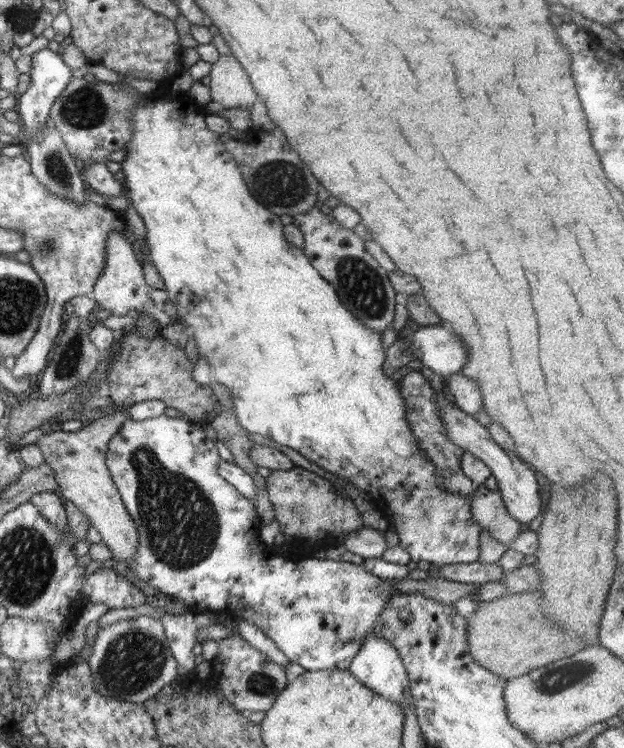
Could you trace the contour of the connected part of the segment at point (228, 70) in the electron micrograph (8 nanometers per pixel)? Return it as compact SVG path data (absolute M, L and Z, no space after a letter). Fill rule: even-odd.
M222 55L217 61L214 61L205 83L211 90L212 100L222 104L224 108L250 109L260 98L252 87L244 68L234 55Z

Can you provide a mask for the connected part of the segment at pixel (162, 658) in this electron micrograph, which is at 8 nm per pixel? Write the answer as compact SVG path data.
M153 616L120 619L100 627L93 640L88 665L98 694L123 702L144 703L177 678L177 661L171 653L164 627Z

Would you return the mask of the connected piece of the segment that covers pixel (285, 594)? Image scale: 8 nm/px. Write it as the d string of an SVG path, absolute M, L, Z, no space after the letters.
M160 415L154 418L149 418L146 420L130 420L123 422L122 426L119 428L120 431L118 431L113 437L112 440L110 440L107 451L106 451L106 467L108 468L108 471L110 473L110 476L112 477L112 480L115 482L116 488L118 489L118 492L120 493L120 496L122 497L124 506L126 507L126 510L130 513L130 516L132 517L132 520L134 521L134 524L136 525L136 532L138 535L138 546L136 549L136 554L133 556L133 559L129 562L129 570L128 574L124 575L126 579L132 581L132 575L137 578L138 583L134 583L136 587L154 587L158 589L159 591L164 592L164 594L167 594L168 596L171 596L172 598L180 599L182 602L186 603L186 606L190 606L193 611L203 611L203 612L216 612L216 613L227 613L235 616L241 616L241 620L247 620L248 622L252 622L252 624L256 624L256 626L270 638L270 640L274 641L274 644L288 657L288 660L291 663L295 663L296 665L302 666L306 671L328 671L328 670L347 670L352 663L352 660L354 659L354 656L357 655L357 652L359 651L359 648L362 646L363 640L367 637L367 634L372 632L374 623L376 622L376 619L379 619L379 616L381 615L381 612L384 610L385 602L388 599L391 599L391 596L394 593L402 593L399 592L397 588L393 587L393 584L388 579L382 579L379 576L376 576L374 573L368 572L365 569L365 566L352 564L351 562L344 562L342 560L320 560L317 558L300 558L298 560L292 559L288 556L285 556L281 561L270 561L266 560L266 551L262 550L262 548L258 548L259 543L259 528L262 526L263 520L258 516L257 513L257 506L256 501L254 500L248 500L245 496L242 496L237 490L235 486L232 486L231 484L228 484L219 474L218 474L218 465L221 462L220 455L218 452L218 449L215 445L215 440L212 440L208 437L206 437L206 434L204 433L204 424L195 423L193 421L188 421L185 419L180 418L171 418L167 415Z

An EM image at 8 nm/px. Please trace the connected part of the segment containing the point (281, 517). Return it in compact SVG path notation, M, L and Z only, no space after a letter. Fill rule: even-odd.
M295 467L290 471L272 471L265 478L265 489L272 501L280 532L289 539L298 536L313 545L338 536L343 542L350 533L364 527L355 501L338 496L332 482L310 470Z

